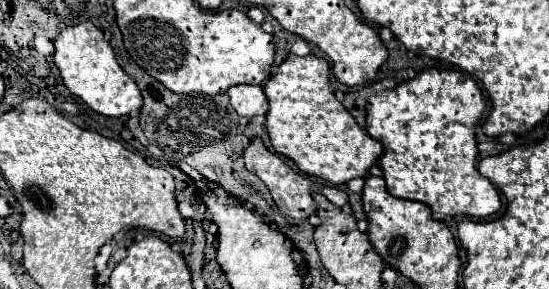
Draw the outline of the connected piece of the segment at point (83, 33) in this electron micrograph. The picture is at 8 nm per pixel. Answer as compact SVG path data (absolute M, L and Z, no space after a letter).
M91 21L65 27L53 43L55 43L53 61L61 71L65 87L73 95L83 99L93 111L107 117L121 117L141 109L143 97L137 83L121 69L109 41L105 41L103 33Z

